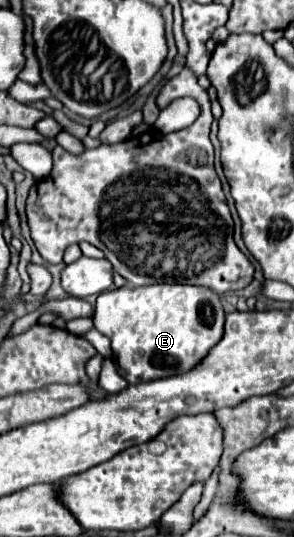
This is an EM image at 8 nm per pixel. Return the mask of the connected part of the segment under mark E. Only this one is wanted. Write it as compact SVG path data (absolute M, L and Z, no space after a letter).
M196 285L120 287L98 295L94 327L110 337L114 363L128 383L190 371L222 339L224 307L218 293Z

